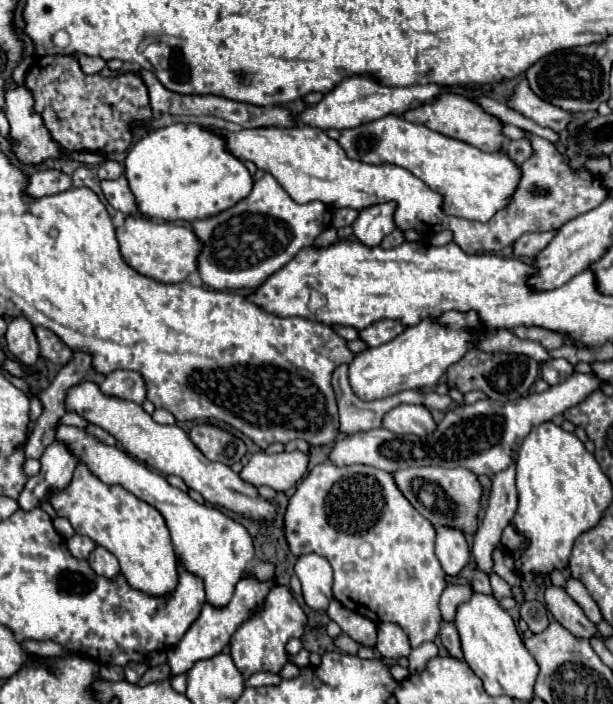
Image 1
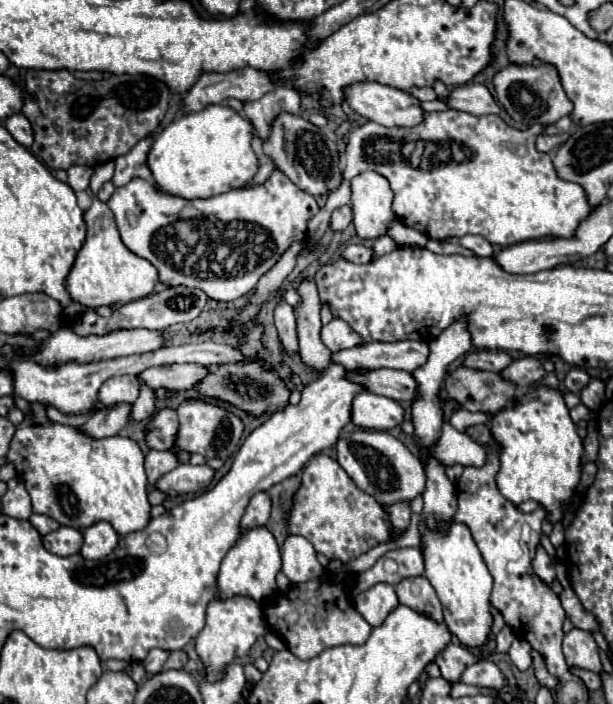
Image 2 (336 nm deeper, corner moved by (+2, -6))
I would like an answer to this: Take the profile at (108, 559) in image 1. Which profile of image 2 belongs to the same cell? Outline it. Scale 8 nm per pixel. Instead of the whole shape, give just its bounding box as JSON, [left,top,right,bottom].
[80,521,118,559]

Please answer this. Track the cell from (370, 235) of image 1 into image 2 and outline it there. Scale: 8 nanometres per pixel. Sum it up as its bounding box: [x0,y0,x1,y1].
[352,173,398,239]

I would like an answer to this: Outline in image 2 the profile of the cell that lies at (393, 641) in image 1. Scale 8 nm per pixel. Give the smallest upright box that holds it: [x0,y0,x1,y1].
[354,583,398,627]

